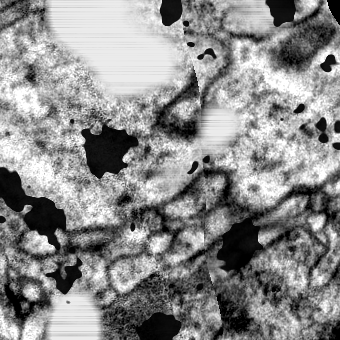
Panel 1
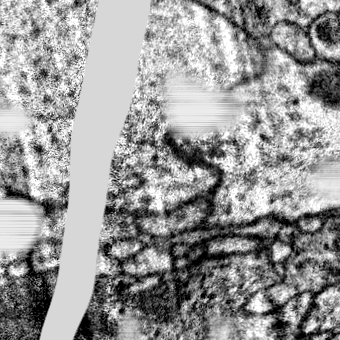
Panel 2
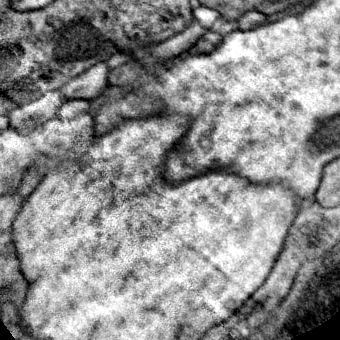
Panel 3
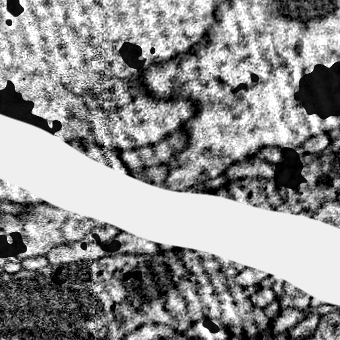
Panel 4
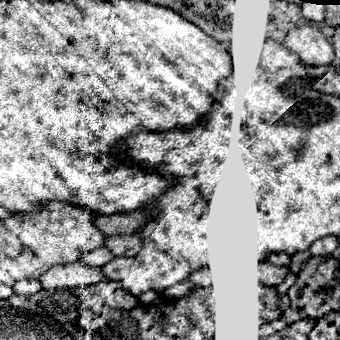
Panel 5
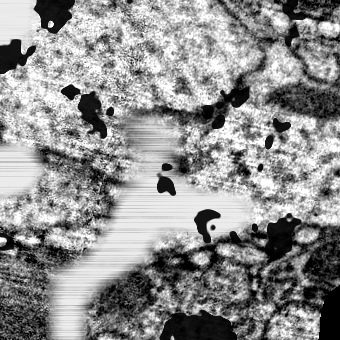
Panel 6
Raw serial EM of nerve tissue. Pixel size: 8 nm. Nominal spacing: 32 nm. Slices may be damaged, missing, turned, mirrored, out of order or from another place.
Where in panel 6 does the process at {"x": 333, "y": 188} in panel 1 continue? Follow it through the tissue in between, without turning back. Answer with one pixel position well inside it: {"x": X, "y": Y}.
{"x": 308, "y": 234}

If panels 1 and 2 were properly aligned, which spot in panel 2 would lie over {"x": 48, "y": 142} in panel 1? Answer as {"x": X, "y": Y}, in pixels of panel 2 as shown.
{"x": 29, "y": 104}

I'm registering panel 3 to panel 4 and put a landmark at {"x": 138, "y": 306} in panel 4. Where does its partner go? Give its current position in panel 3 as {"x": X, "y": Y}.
{"x": 51, "y": 26}

